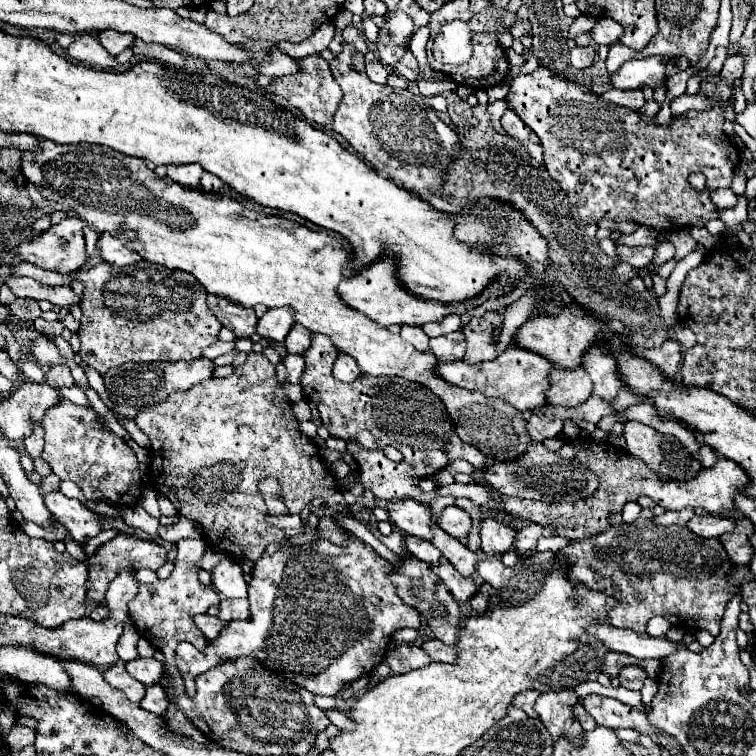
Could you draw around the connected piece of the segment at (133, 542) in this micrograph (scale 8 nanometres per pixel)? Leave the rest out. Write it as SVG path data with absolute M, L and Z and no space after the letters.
M114 536L110 542L102 544L92 556L86 556L84 562L88 564L88 584L86 584L86 596L90 602L96 604L104 604L104 594L110 586L110 582L118 576L120 570L128 570L128 572L136 572L140 568L150 568L150 570L158 570L162 564L166 564L166 548L156 544L156 542L146 542L140 540L138 536Z

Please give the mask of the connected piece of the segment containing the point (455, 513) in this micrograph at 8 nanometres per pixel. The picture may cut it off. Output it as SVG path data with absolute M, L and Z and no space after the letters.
M458 506L444 508L438 516L438 524L440 524L440 528L444 528L444 532L448 532L450 536L456 536L456 538L468 536L468 532L472 528L470 514Z

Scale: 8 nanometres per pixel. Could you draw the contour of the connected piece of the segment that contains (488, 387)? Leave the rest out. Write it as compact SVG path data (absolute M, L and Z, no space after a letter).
M508 346L502 354L498 354L490 362L482 362L482 364L474 364L474 366L468 366L464 362L450 362L450 364L438 362L434 368L436 376L444 378L446 382L466 388L466 390L484 392L490 398L502 398L508 404L512 404L514 408L518 408L520 412L536 410L546 404L544 392L548 388L550 370L552 370L552 362L544 360L540 354L534 354L534 352L518 348L518 346Z

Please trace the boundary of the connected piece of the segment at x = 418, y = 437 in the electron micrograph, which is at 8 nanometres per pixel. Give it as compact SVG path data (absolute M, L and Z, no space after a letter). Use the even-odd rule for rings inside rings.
M312 334L312 344L304 354L306 370L300 380L300 386L304 398L316 404L320 420L326 422L326 430L330 436L342 438L348 442L348 446L354 446L350 442L350 436L358 434L360 430L370 430L374 434L376 440L374 450L364 448L350 452L360 466L360 480L364 488L372 490L376 498L380 500L390 500L390 496L400 498L400 490L394 492L394 480L400 482L400 486L404 486L404 478L430 478L438 470L446 468L450 460L456 458L464 458L474 468L484 466L486 456L458 438L446 406L432 390L404 378L370 374L362 374L352 384L344 384L332 376L334 358L336 358L334 344L322 334ZM384 444L396 446L402 452L404 460L400 464L390 462L382 452Z

